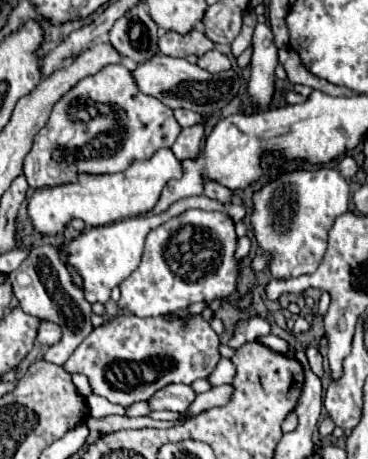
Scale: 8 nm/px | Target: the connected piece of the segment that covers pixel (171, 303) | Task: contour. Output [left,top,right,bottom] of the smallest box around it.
[117,209,243,317]

